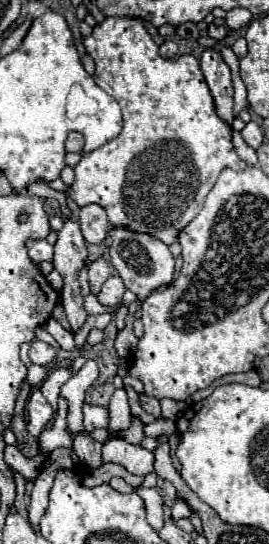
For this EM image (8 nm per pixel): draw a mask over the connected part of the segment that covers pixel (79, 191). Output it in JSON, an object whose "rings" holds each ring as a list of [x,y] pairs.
{"rings":[[[106,17],[106,21],[96,25],[92,35],[84,39],[84,47],[96,63],[96,85],[108,91],[108,95],[112,95],[122,107],[124,127],[116,139],[88,155],[82,155],[82,161],[74,167],[76,179],[68,195],[78,205],[90,205],[92,201],[102,205],[112,225],[126,225],[132,231],[148,233],[162,243],[172,245],[178,233],[198,215],[200,203],[214,187],[220,171],[226,167],[246,167],[234,151],[232,129],[216,113],[198,59],[194,55],[180,55],[174,61],[162,59],[156,43],[144,29],[142,19]]]}

